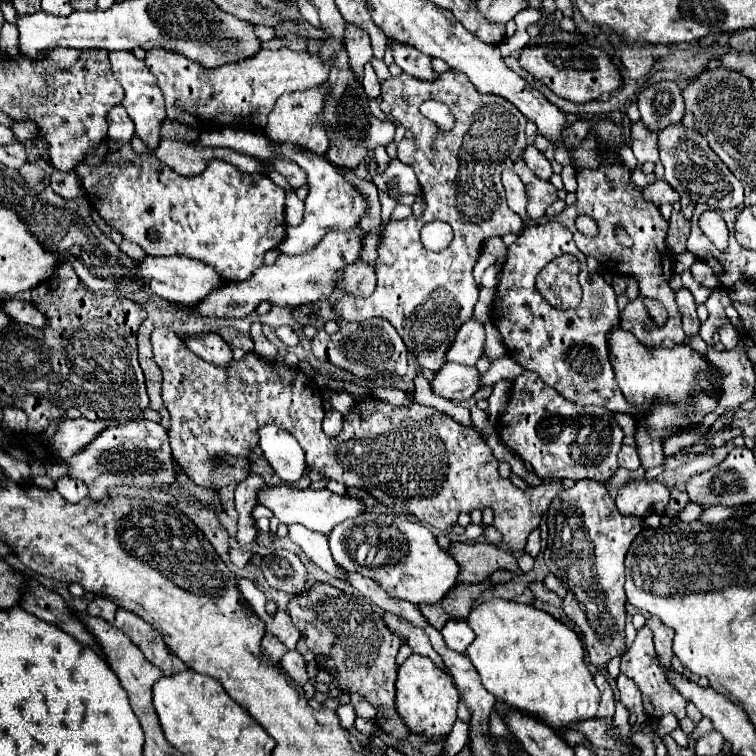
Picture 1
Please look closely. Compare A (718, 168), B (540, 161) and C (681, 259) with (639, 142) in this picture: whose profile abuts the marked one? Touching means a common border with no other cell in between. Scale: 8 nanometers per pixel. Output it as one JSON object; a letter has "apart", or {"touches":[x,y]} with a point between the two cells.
{"A":{"touches":[657,147]},"B":"apart","C":"apart"}

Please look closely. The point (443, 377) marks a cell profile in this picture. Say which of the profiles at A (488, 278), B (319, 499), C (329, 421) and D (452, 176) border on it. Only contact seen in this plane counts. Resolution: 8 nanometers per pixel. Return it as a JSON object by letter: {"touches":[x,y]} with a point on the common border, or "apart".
{"A":"apart","B":"apart","C":"apart","D":{"touches":[441,367]}}

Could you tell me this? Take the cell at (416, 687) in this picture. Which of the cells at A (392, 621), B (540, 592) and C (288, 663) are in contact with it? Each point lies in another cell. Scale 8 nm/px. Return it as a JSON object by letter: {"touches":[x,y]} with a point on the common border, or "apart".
{"A":{"touches":[432,661]},"B":"apart","C":"apart"}

